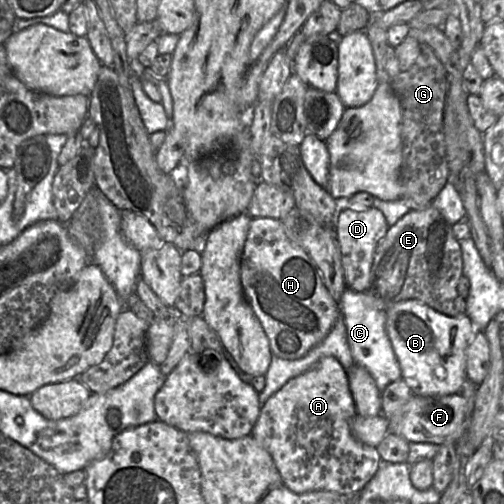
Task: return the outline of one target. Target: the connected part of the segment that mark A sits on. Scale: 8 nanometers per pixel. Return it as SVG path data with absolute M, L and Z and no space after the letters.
M332 356L322 358L313 368L291 378L260 407L251 435L271 455L285 486L294 493L330 491L352 495L376 473L381 457L376 447L359 441L352 433L356 416L346 370Z

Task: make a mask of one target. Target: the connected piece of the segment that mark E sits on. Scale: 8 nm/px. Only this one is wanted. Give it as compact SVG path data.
M431 205L410 210L381 238L375 248L366 292L387 310L395 303L416 299L434 310L455 317L466 313L466 299L457 291L463 259L452 225Z

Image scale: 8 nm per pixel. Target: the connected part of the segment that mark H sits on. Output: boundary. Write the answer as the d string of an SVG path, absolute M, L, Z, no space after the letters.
M251 219L240 258L240 280L246 300L268 337L272 354L279 358L302 358L327 336L340 315L339 303L325 287L316 263L288 239L278 219Z

